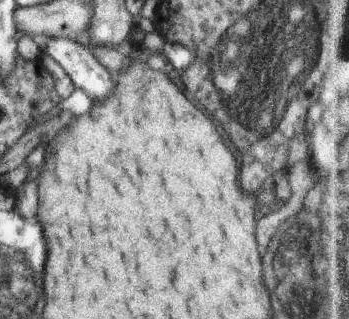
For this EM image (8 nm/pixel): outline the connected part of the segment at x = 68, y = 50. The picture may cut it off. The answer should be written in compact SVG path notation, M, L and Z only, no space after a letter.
M69 37L36 39L41 52L51 55L71 77L75 88L81 88L87 96L95 100L103 100L114 87L111 73L93 57L93 53Z

